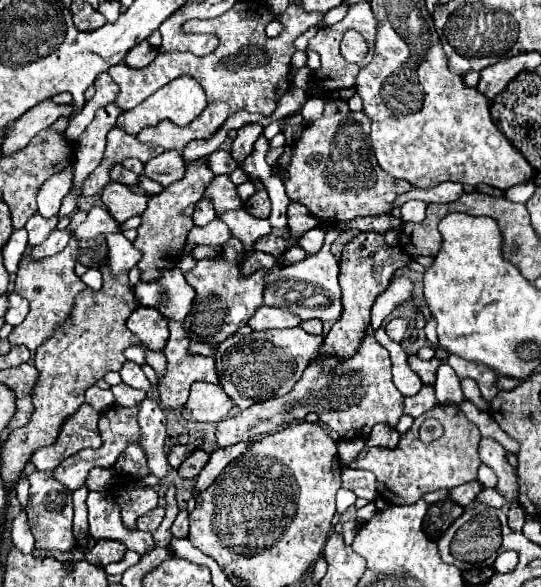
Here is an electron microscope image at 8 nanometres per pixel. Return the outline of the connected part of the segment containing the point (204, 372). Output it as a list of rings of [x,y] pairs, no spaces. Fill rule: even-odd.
[[[169,320],[169,330],[171,330],[171,336],[169,336],[169,342],[167,342],[165,350],[163,350],[163,354],[167,356],[167,374],[159,382],[159,392],[161,392],[161,406],[177,408],[177,406],[183,406],[187,402],[189,386],[193,382],[203,380],[203,382],[219,384],[219,376],[217,376],[217,370],[215,370],[215,360],[211,356],[189,356],[187,354],[189,338],[185,336],[185,330],[183,330],[181,322]]]

